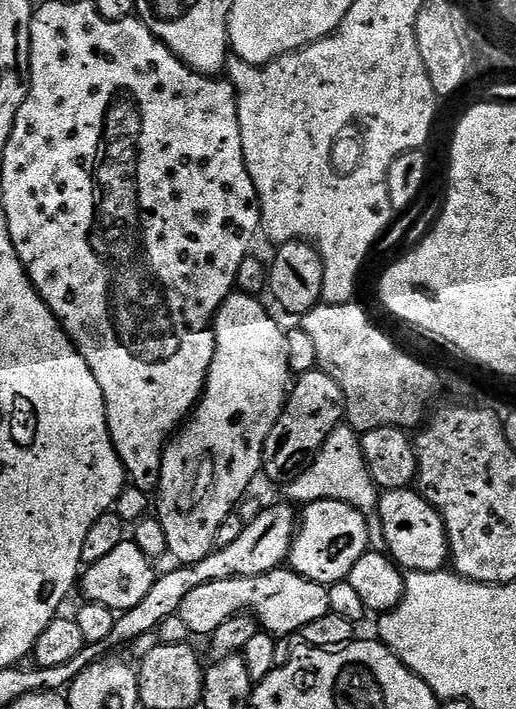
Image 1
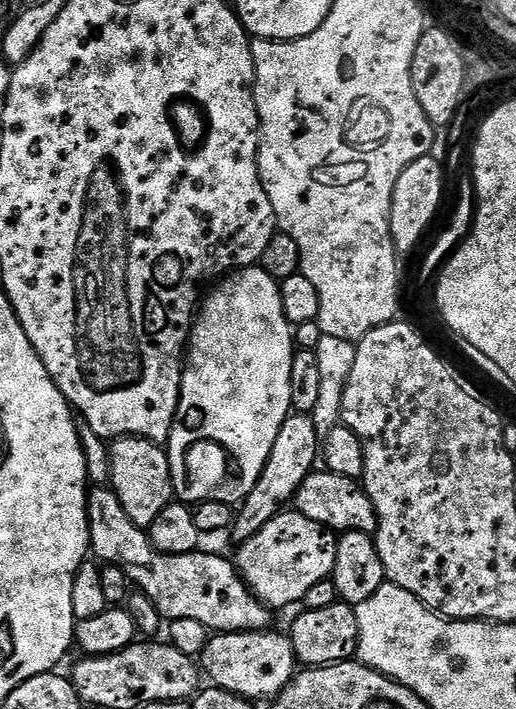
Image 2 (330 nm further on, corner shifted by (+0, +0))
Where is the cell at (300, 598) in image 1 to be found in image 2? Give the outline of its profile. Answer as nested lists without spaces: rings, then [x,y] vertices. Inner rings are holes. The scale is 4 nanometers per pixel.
[[[93,487],[88,494],[88,525],[90,526],[90,552],[105,565],[123,568],[129,581],[154,602],[158,614],[168,622],[178,618],[194,618],[213,633],[262,632],[269,627],[273,613],[263,604],[240,576],[231,559],[211,556],[205,550],[165,556],[152,545],[148,533],[134,526],[122,510],[122,502],[111,487]]]

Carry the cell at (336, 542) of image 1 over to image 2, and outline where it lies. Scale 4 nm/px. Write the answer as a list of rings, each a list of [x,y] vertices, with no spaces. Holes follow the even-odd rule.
[[[284,510],[266,522],[254,538],[239,545],[240,553],[234,556],[234,563],[249,590],[269,609],[288,608],[291,604],[299,605],[310,586],[331,577],[336,541],[337,537],[318,522],[295,510]]]

